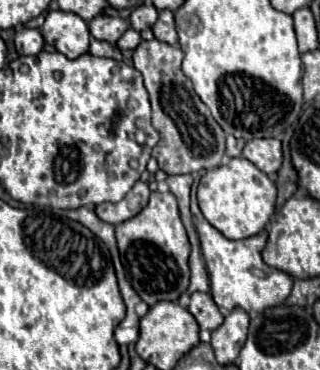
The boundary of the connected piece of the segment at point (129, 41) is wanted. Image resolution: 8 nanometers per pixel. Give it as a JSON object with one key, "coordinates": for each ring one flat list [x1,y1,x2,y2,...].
{"coordinates":[[127,29,125,35,117,41,117,47,119,49,135,49,139,43,141,43,141,35,135,31,135,29]]}

